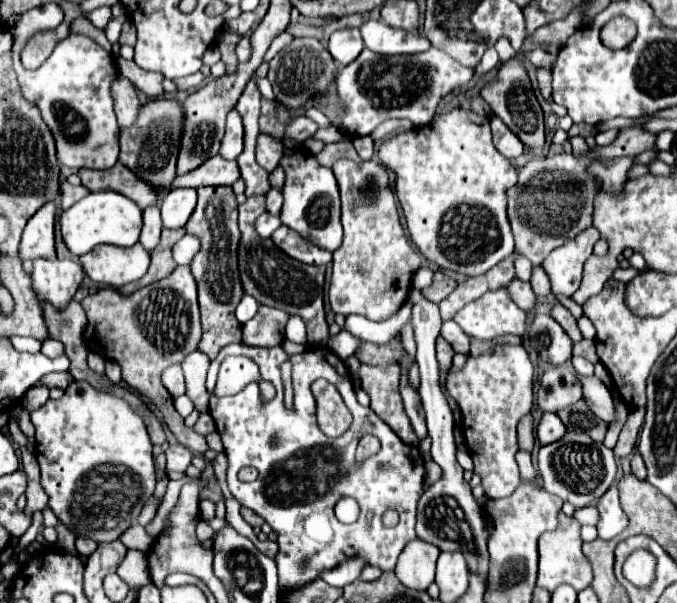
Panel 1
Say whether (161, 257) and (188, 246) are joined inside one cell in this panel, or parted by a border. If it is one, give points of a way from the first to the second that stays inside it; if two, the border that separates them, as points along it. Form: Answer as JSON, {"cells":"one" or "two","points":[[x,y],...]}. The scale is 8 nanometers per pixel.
{"cells":"two","points":[[177,266],[172,255],[172,249],[176,242],[181,240],[185,234]]}

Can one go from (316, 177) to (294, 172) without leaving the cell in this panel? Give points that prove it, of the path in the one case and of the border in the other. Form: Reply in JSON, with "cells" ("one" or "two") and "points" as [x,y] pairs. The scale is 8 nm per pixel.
{"cells":"one","points":[[305,169]]}

